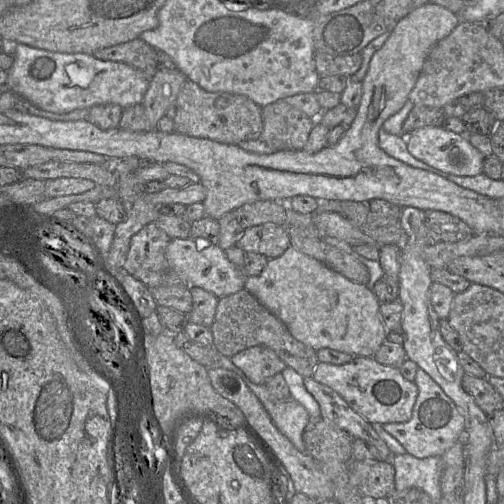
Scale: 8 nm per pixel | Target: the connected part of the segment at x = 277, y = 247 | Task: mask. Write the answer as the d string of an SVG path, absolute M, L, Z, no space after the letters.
M257 225L245 229L237 245L245 252L258 253L272 259L290 247L290 236L285 226Z

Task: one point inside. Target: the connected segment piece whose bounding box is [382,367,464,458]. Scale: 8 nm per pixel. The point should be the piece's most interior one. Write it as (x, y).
(436, 424)

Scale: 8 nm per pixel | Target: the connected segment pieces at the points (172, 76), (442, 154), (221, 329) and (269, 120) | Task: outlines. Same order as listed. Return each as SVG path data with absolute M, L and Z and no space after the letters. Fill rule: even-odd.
M158 70L150 80L142 104L149 123L149 131L155 130L158 121L166 115L168 108L175 104L179 91L187 80L177 70Z
M428 126L414 131L406 137L407 149L416 159L429 166L457 176L475 176L483 171L483 154L472 146L465 135L442 127Z
M245 288L219 298L215 319L210 329L213 347L226 357L232 357L252 346L266 346L272 349L286 366L293 368L303 377L312 377L319 362L317 351L295 339L285 324Z
M284 100L262 107L260 139L278 151L303 150L316 122Z

